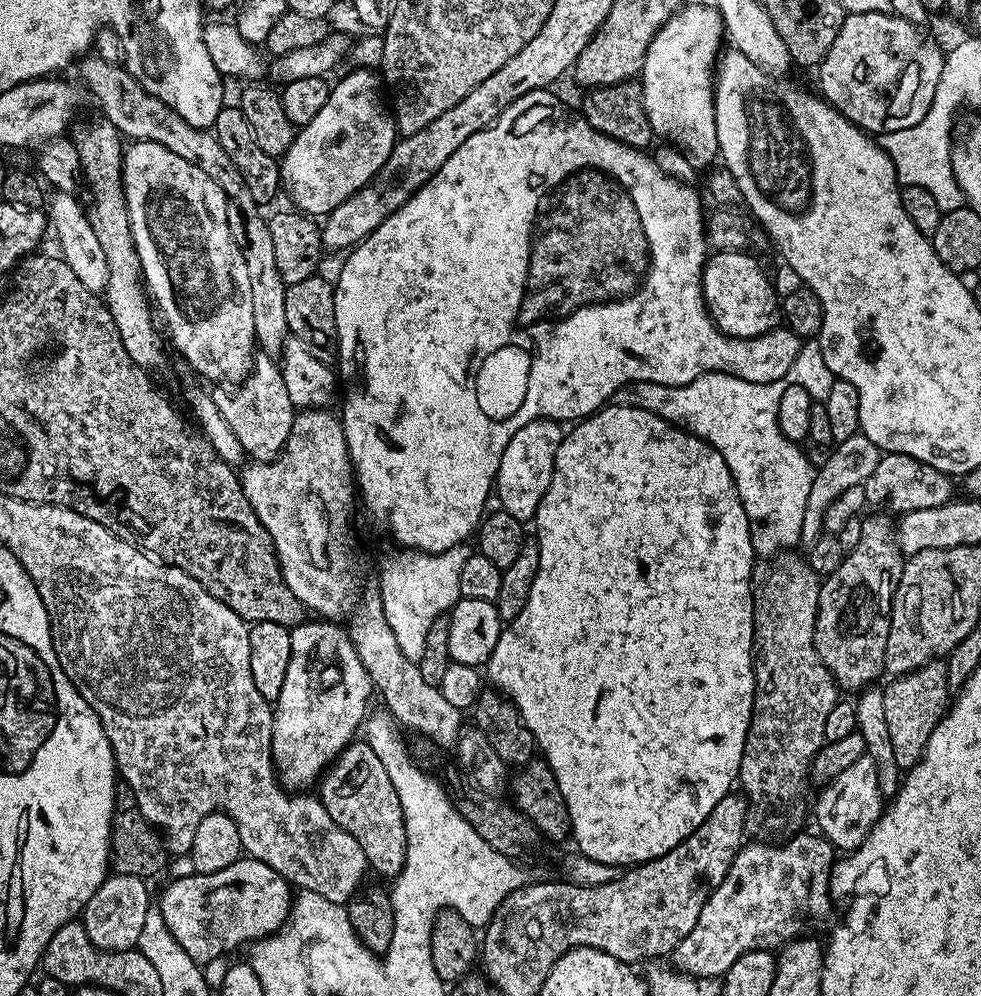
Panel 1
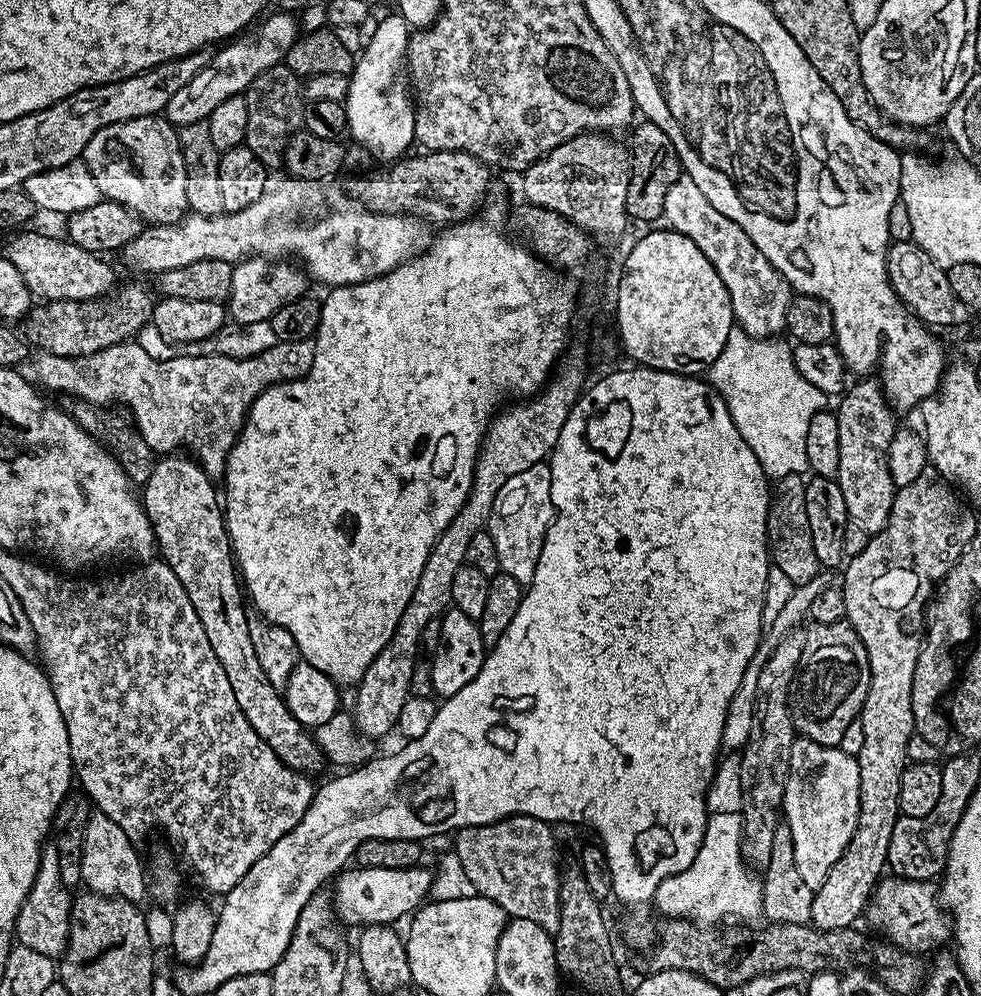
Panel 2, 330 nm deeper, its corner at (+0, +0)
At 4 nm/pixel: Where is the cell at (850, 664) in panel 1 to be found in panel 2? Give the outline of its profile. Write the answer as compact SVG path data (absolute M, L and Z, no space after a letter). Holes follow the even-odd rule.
M840 620L833 624L813 623L811 627L807 629L804 659L790 697L792 725L799 735L835 748L842 742L842 730L862 710L870 686L870 662L866 658L866 646L851 624Z

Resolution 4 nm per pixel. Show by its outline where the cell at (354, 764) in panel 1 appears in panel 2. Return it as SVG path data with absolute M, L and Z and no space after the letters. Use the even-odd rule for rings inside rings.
M168 454L157 459L153 463L148 480L142 485L142 503L144 513L148 515L149 522L152 523L152 534L155 547L162 555L163 563L178 574L178 582L186 590L198 618L202 622L202 630L206 630L206 639L210 641L210 646L222 666L226 670L226 678L230 678L230 690L234 690L234 699L238 702L238 710L246 714L246 722L278 754L278 758L296 772L313 774L326 764L326 756L321 745L312 741L313 733L309 729L302 727L290 714L290 710L284 705L282 692L275 689L267 681L262 672L261 663L258 662L257 651L250 640L248 621L250 619L249 609L246 607L246 596L242 591L242 581L238 575L238 566L234 561L232 549L228 543L228 528L224 525L224 509L221 497L218 495L218 488L214 485L213 477L204 473L204 468L196 463L195 459L188 454Z

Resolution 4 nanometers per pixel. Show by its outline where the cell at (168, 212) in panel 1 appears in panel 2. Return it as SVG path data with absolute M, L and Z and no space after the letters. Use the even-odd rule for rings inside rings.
M163 115L134 118L98 130L98 134L94 134L94 138L90 138L90 142L84 147L82 159L90 170L94 182L98 182L98 190L103 199L112 200L115 204L130 209L140 217L141 221L149 225L178 224L189 211L186 198L186 166L183 164L179 134L174 125Z

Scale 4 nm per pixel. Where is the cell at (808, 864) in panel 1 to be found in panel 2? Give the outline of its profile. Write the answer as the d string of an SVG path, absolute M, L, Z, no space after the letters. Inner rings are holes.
M885 875L877 883L870 897L870 916L872 912L872 924L881 932L883 939L889 944L896 944L902 950L925 954L924 952L935 953L943 949L944 944L953 939L952 918L948 915L939 895L935 883L926 880L901 880L898 876Z

